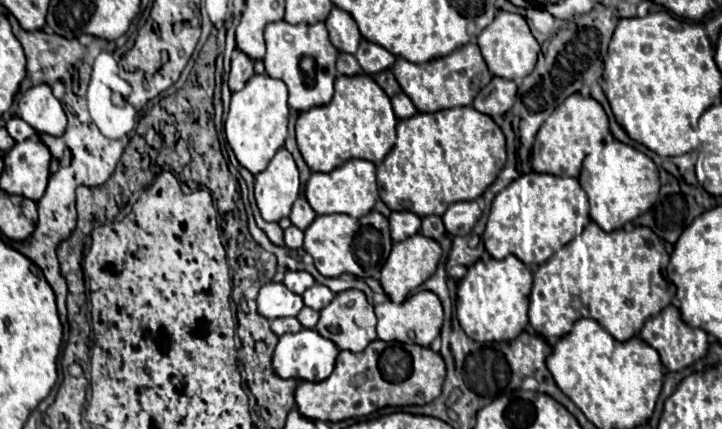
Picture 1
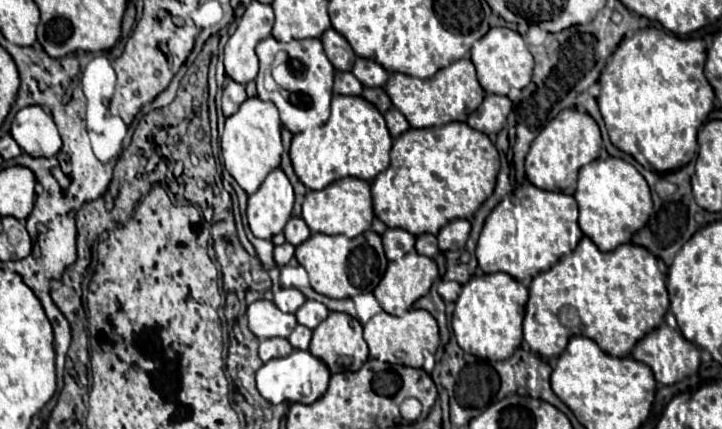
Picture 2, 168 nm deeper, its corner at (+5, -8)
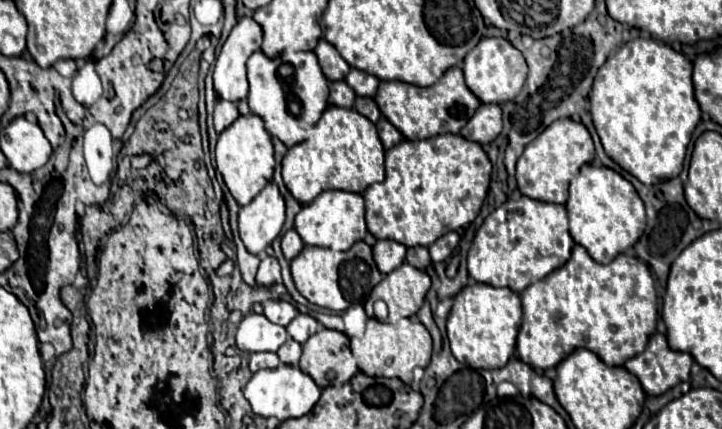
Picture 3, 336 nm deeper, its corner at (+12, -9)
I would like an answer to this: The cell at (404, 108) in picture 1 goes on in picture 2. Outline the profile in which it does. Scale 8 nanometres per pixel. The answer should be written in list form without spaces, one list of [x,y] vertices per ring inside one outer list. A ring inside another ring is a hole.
[[[391,107],[387,113],[385,113],[385,121],[387,121],[387,129],[391,131],[393,137],[399,137],[399,133],[407,131],[409,129],[409,123],[405,119],[405,115],[401,111],[397,111],[395,107]]]

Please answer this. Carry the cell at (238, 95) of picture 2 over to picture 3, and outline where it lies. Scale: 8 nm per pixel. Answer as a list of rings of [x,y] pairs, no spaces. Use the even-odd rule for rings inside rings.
[[[224,100],[216,102],[216,108],[214,108],[214,128],[216,128],[216,134],[226,130],[236,118],[238,118],[238,108],[236,108],[234,102],[224,102]]]

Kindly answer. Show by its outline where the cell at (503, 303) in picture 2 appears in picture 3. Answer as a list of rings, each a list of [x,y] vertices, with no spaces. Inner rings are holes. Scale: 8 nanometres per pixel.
[[[470,284],[454,296],[454,306],[448,316],[448,342],[458,362],[474,370],[502,368],[516,350],[516,336],[522,322],[520,296],[508,288],[488,284]]]

